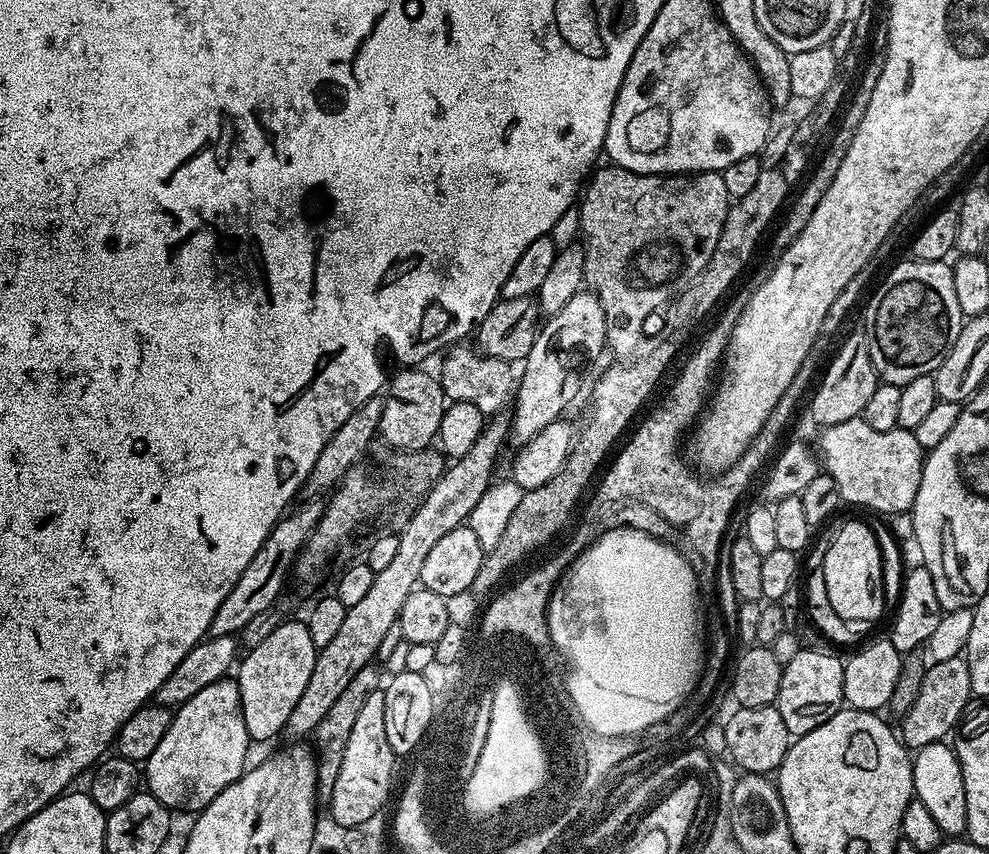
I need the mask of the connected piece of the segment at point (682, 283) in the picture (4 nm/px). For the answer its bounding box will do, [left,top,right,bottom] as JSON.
[578,166,730,358]

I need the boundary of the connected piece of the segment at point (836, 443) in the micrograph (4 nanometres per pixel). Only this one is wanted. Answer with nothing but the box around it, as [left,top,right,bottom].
[818,418,925,512]

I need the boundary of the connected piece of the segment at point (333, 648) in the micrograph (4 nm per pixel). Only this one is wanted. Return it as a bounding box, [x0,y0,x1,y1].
[283,414,510,742]

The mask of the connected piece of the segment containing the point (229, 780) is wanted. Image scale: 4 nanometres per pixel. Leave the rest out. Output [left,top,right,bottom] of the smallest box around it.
[142,678,250,813]

